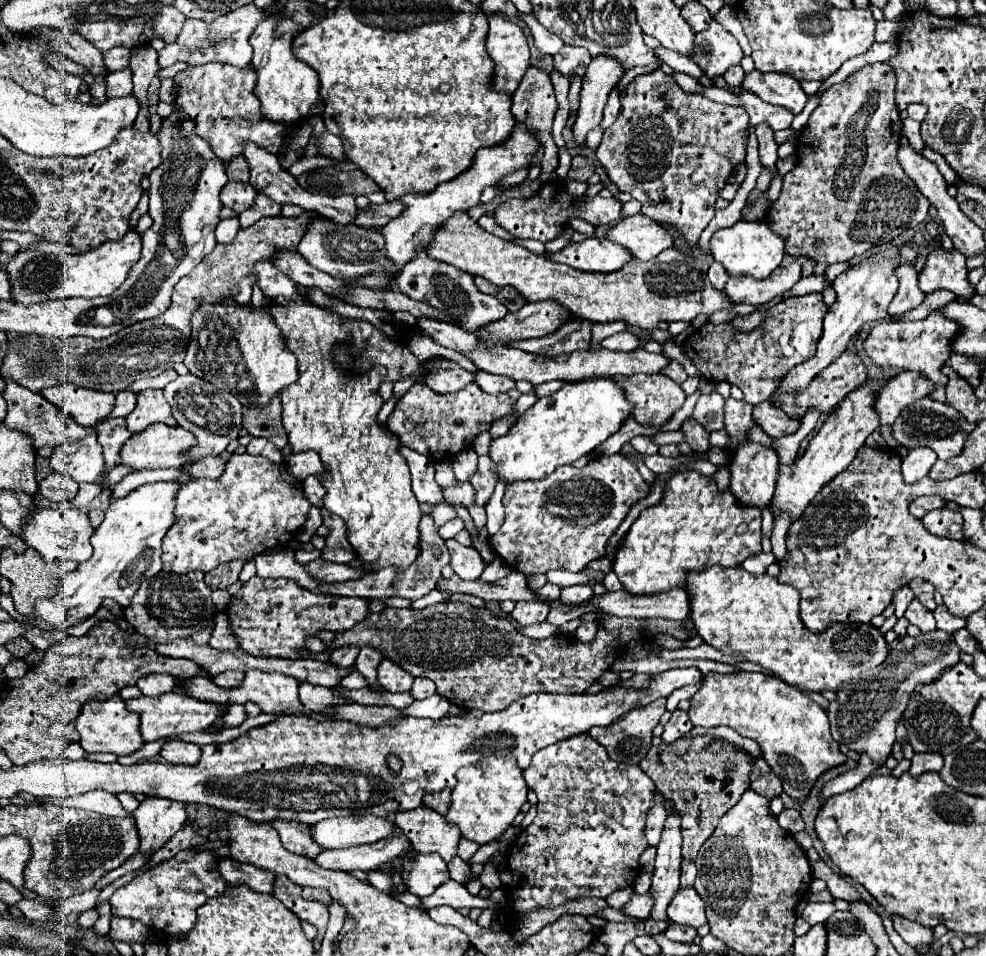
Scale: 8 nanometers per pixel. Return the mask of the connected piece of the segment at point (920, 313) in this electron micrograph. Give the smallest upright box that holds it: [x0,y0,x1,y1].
[890,288,957,322]

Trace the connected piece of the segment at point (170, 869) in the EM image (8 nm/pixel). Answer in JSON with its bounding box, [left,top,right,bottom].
[109,850,227,938]

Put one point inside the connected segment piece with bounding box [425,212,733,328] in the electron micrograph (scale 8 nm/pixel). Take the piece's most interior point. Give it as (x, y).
(673, 286)

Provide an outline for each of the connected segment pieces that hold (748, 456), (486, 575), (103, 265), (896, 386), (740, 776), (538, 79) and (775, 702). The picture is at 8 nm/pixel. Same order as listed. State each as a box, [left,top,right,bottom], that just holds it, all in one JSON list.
[[731,442,779,510],[481,558,509,582],[3,232,141,306],[875,372,935,424],[639,736,753,860],[513,68,559,172],[687,672,847,804]]

